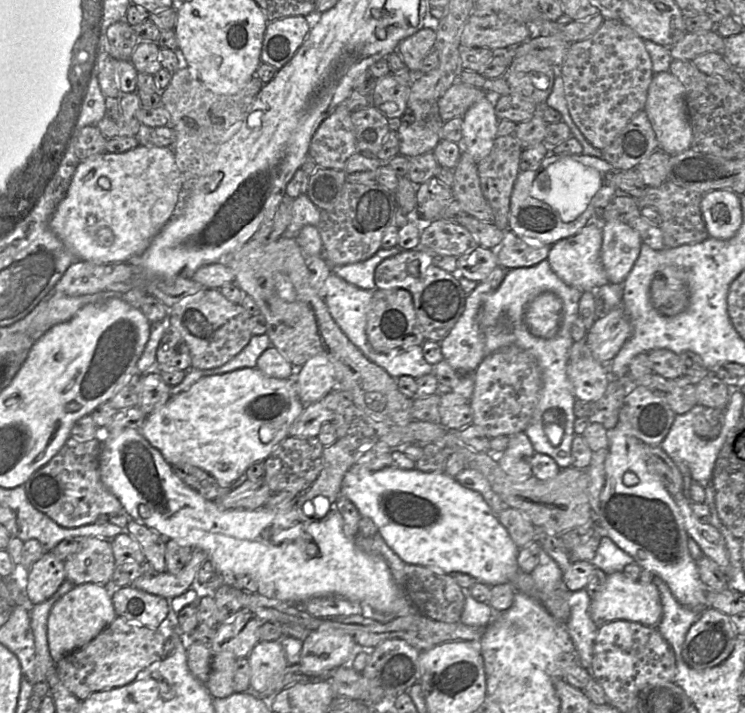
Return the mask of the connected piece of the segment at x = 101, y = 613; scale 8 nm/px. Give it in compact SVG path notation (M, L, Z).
M84 583L75 585L52 607L47 626L50 655L55 663L67 654L91 642L117 617L110 593L103 585Z

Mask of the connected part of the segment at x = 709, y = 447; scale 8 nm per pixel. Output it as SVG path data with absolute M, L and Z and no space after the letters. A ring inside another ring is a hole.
M698 404L693 406L686 413L676 414L673 424L667 436L660 444L660 447L676 465L677 463L684 463L687 465L692 480L705 488L705 503L709 506L711 515L718 516L715 504L714 488L706 486L712 480L715 462L724 444L724 441L726 440L726 436L723 436L723 433L720 432L716 438L700 438L696 435L694 431L694 421L696 417L699 414L702 414L704 411L705 406Z

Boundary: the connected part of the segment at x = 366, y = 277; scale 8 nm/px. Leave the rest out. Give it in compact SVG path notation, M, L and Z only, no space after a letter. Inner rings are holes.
M399 246L390 249L381 248L365 261L343 266L331 266L332 273L360 289L374 291L377 289L374 279L376 267L386 258L401 251Z

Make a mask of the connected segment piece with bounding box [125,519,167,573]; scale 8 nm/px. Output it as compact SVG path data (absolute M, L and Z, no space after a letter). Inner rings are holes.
M129 519L125 531L140 544L146 560L152 564L157 573L167 571L167 540L164 537L134 519Z

